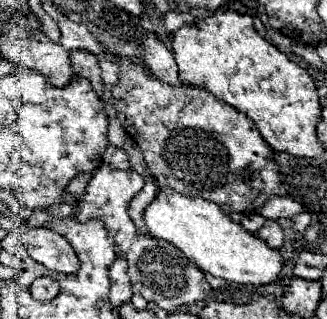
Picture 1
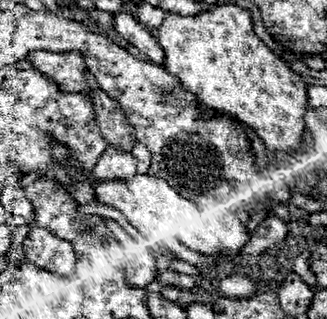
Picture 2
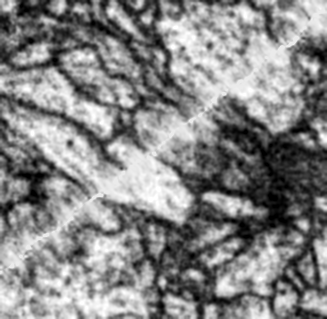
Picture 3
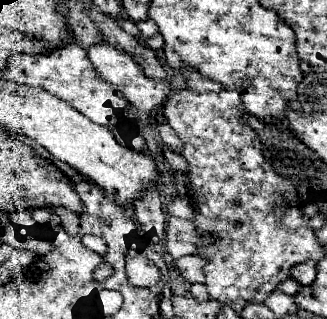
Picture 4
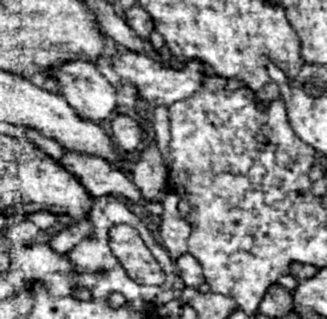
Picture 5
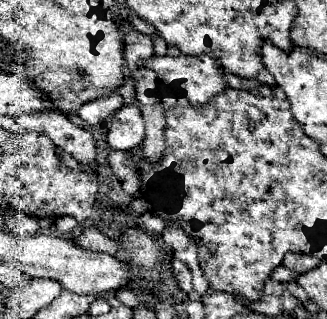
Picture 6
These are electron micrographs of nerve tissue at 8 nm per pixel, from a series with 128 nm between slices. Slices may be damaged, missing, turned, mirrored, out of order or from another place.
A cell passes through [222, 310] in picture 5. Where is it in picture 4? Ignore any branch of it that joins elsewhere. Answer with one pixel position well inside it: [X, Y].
[198, 316]

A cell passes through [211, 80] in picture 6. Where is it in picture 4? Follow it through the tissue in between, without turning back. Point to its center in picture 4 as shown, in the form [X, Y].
[145, 94]

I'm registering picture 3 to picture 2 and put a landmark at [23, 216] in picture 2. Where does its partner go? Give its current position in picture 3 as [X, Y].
[26, 216]

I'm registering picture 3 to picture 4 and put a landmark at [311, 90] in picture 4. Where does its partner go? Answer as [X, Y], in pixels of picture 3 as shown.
[315, 87]

